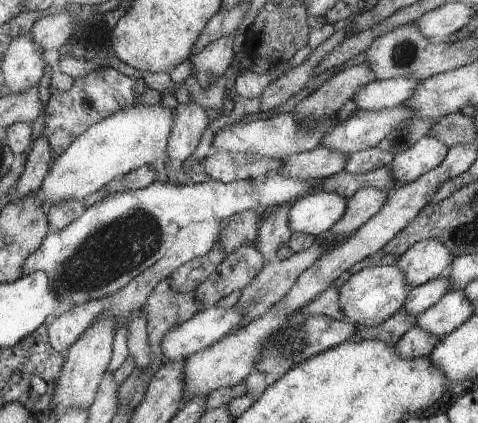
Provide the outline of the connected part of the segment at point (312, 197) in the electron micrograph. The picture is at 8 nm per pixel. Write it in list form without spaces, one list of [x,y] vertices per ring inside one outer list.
[[[318,191],[298,198],[291,205],[289,226],[293,233],[306,233],[317,237],[338,222],[346,213],[347,200],[337,193]]]

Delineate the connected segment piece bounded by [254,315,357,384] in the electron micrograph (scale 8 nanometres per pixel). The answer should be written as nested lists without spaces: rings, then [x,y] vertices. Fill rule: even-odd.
[[[308,315],[303,324],[297,327],[287,324],[286,327],[276,330],[265,340],[261,348],[261,355],[254,365],[254,370],[265,374],[269,384],[276,382],[283,374],[301,362],[307,361],[328,349],[334,349],[335,346],[344,341],[356,338],[356,332],[356,325],[348,320],[341,321],[327,316]]]

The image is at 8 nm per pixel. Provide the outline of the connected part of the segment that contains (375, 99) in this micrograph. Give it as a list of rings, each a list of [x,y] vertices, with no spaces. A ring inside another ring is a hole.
[[[396,77],[388,80],[374,80],[355,90],[357,108],[363,111],[381,111],[390,106],[408,102],[414,87],[420,81],[413,78]]]

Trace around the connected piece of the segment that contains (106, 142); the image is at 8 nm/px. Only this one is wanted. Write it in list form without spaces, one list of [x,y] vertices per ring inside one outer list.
[[[138,102],[90,126],[58,155],[48,178],[41,182],[40,192],[44,200],[50,200],[52,205],[74,199],[82,201],[111,180],[143,166],[151,166],[162,174],[169,162],[167,145],[174,126],[173,110],[161,102],[154,105]]]

